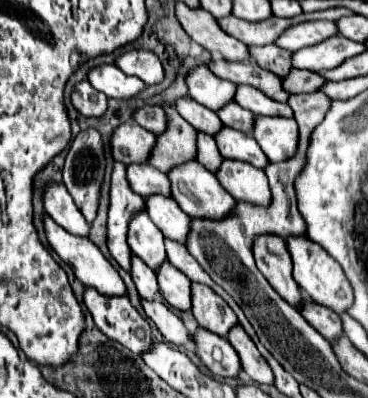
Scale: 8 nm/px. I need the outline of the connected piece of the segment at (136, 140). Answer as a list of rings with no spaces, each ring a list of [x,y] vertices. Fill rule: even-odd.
[[[122,123],[110,137],[110,153],[114,161],[122,163],[146,163],[154,145],[154,133],[142,129],[136,123]]]

